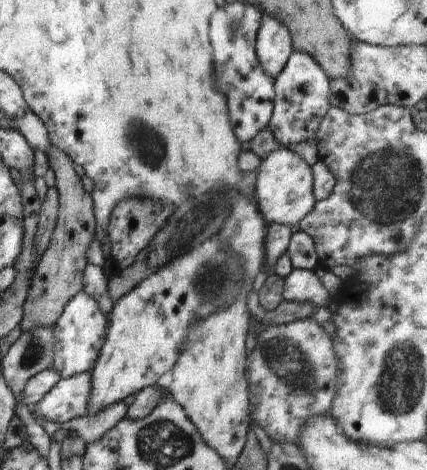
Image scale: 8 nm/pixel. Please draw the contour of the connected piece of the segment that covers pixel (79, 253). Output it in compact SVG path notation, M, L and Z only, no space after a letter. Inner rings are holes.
M55 147L47 155L51 170L55 173L54 185L59 193L59 216L47 248L38 260L30 280L30 287L23 305L23 316L19 324L23 331L31 332L37 326L54 326L61 316L64 306L83 288L85 251L96 234L96 218L92 196L81 184L81 179L73 169L73 161L68 154Z

